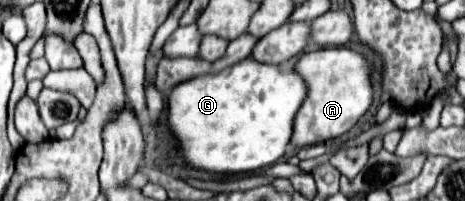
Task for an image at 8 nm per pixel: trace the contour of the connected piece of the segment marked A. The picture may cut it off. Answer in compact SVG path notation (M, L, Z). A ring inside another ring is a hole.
M320 48L300 56L294 70L306 80L306 102L298 108L298 116L294 116L294 136L290 144L294 148L320 144L332 140L336 136L346 134L360 116L372 104L372 86L368 78L368 64L362 54L348 48Z

